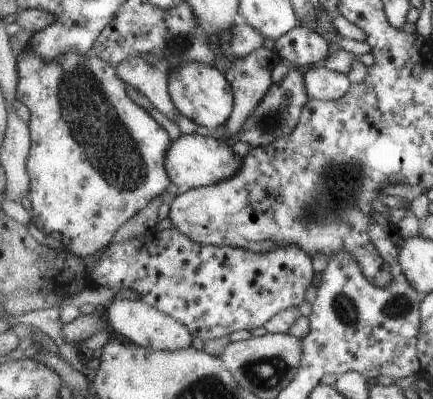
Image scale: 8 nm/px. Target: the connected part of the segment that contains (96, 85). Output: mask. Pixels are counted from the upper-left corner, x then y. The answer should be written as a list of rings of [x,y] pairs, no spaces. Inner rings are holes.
[[[29,43],[21,54],[18,54],[18,100],[20,104],[27,105],[32,112],[30,120],[30,133],[32,136],[32,147],[27,161],[28,173],[31,179],[29,198],[33,204],[31,222],[45,235],[59,232],[62,236],[62,244],[69,252],[87,258],[98,250],[107,247],[113,240],[117,231],[138,212],[141,212],[154,198],[157,198],[169,188],[172,183],[170,173],[166,167],[167,151],[172,143],[169,132],[149,114],[147,109],[139,106],[139,103],[131,98],[128,91],[128,83],[118,76],[118,67],[99,55],[84,55],[82,52],[71,51],[71,56],[61,55],[54,59],[44,59],[43,55],[36,53],[36,50]]]

